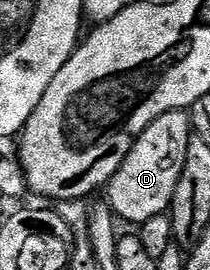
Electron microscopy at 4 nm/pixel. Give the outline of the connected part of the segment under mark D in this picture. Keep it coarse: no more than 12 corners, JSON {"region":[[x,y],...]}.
{"region":[[183,111],[145,127],[105,186],[132,226],[170,210],[192,135]]}

